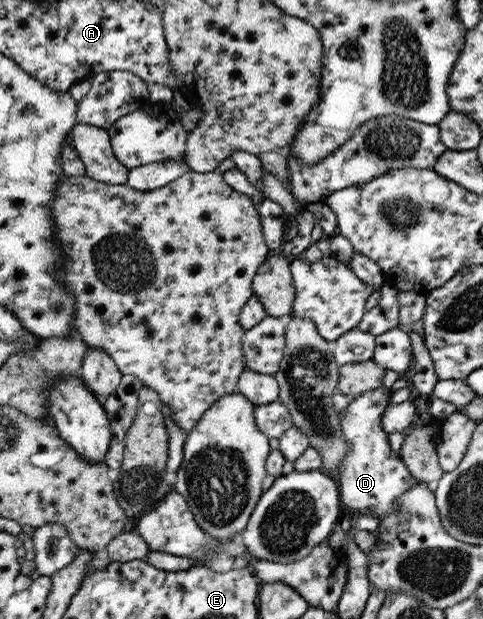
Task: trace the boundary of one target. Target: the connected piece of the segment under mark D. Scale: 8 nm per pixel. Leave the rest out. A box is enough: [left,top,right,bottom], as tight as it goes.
[337,387,423,520]

